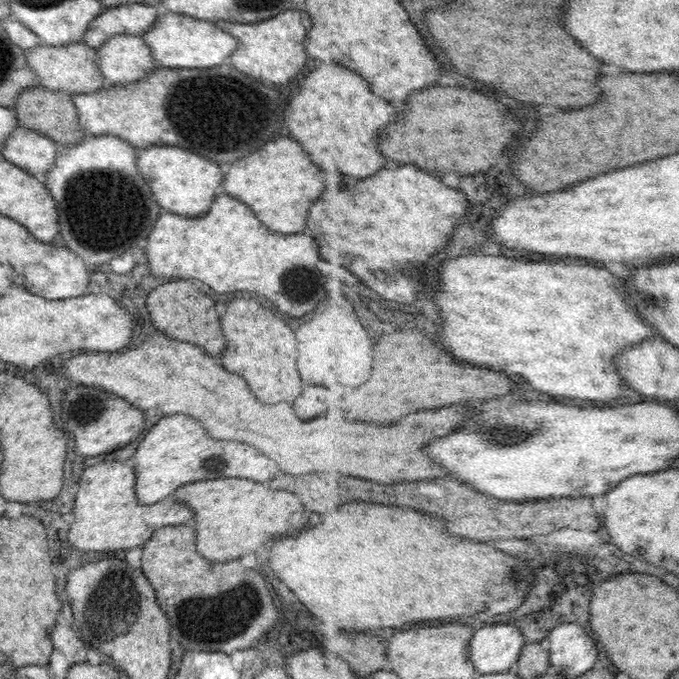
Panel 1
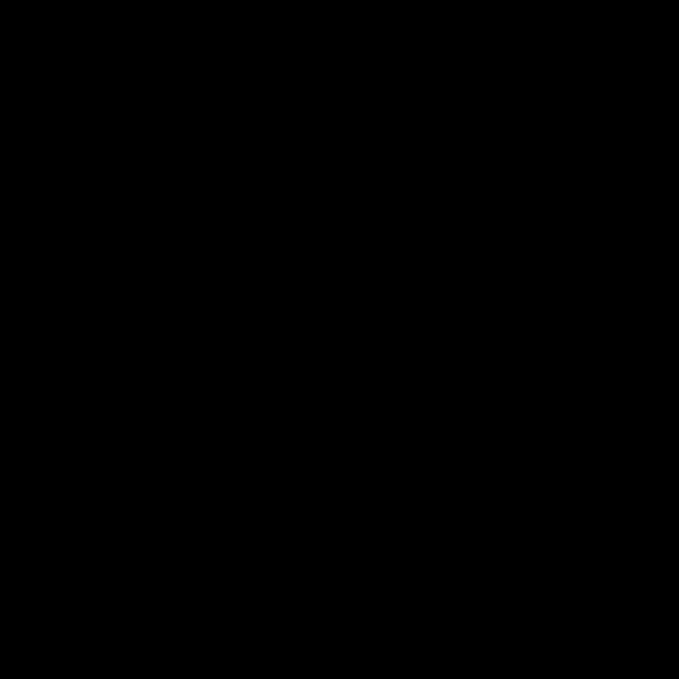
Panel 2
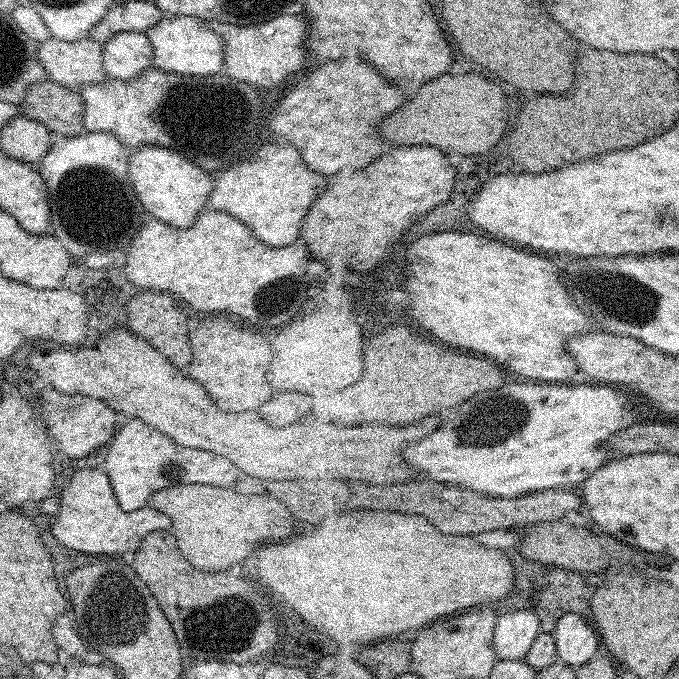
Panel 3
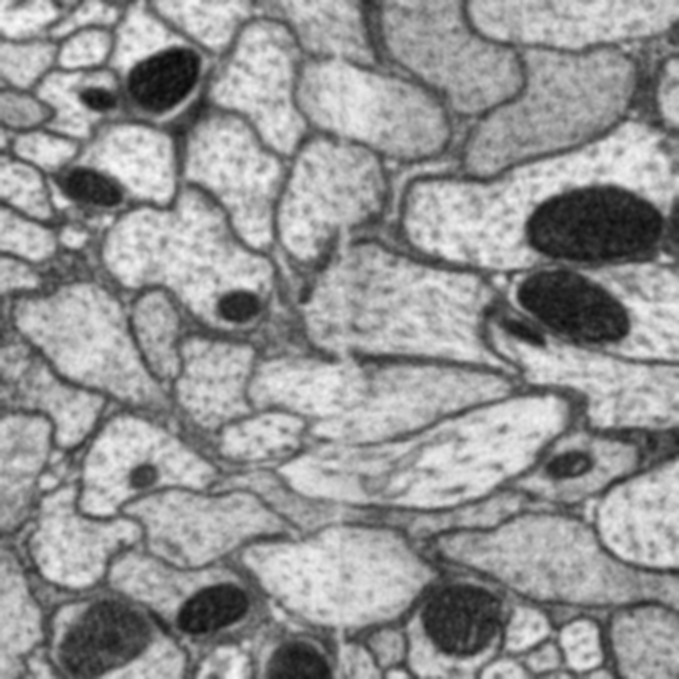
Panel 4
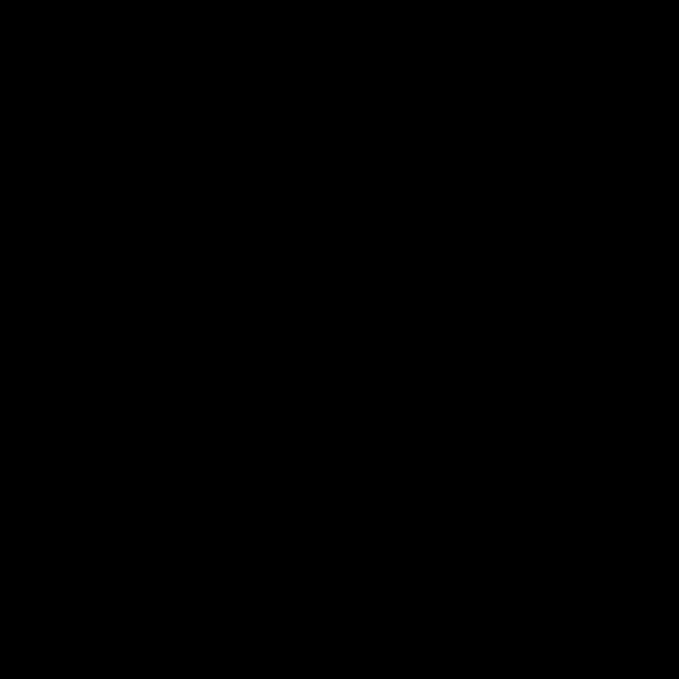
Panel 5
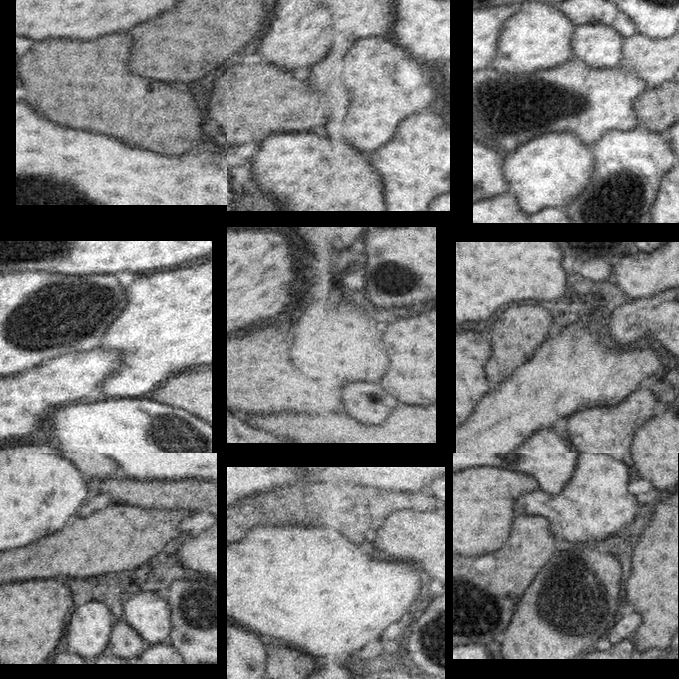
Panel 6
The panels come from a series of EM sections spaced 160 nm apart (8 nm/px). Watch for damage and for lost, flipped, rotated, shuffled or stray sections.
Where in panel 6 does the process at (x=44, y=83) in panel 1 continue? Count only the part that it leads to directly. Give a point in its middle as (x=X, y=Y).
(x=656, y=61)

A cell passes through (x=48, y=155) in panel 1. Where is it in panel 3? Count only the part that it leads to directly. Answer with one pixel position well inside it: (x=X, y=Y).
(x=20, y=138)

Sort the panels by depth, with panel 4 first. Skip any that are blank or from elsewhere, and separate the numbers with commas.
4, 6, 3, 1

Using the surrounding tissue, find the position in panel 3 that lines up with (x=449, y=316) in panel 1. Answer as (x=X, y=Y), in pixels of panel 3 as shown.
(x=458, y=299)

